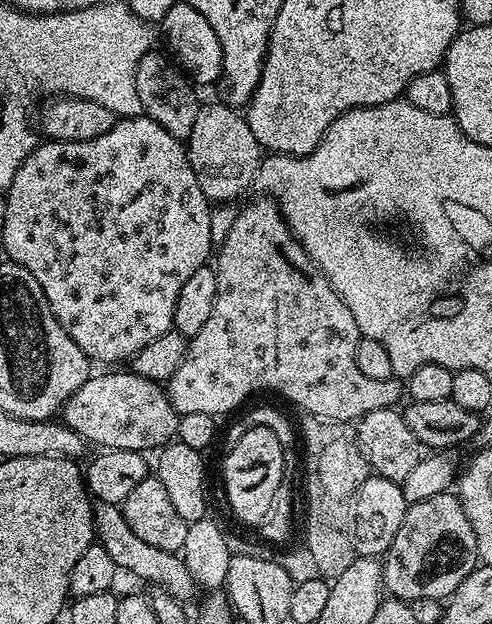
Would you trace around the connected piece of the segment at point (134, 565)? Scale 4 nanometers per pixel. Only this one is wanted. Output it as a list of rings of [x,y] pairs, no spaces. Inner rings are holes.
[[[96,502],[93,506],[93,532],[96,540],[115,559],[118,570],[134,573],[141,581],[150,581],[162,593],[169,593],[175,600],[189,603],[189,600],[199,592],[197,580],[187,571],[184,556],[171,551],[159,551],[159,547],[150,547],[143,543],[131,527],[127,527],[127,519],[123,519],[120,508],[111,503]]]

